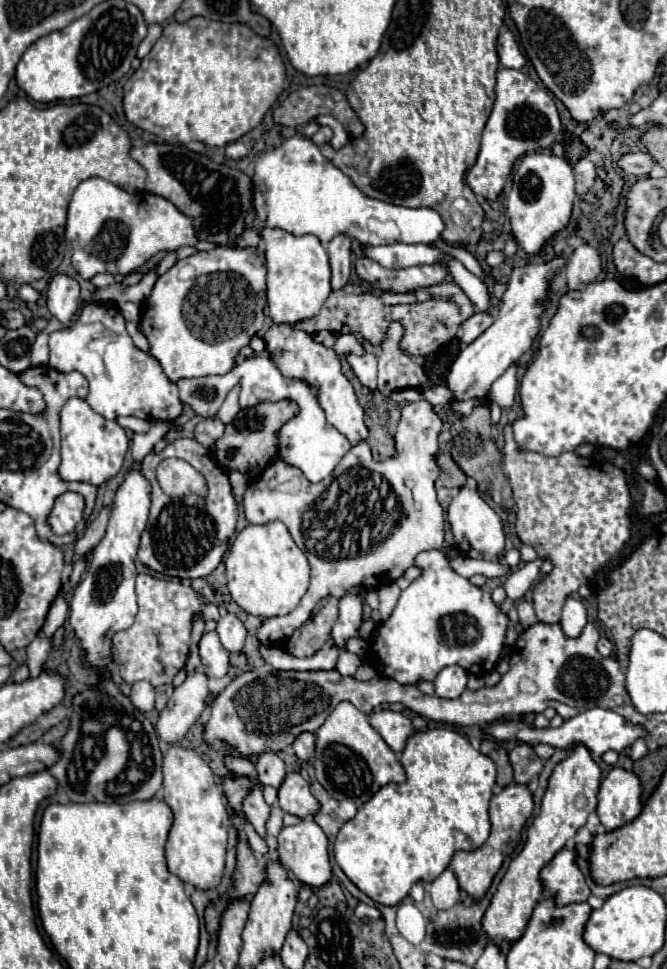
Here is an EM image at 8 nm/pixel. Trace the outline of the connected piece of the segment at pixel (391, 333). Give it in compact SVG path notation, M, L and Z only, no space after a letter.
M393 321L389 323L389 329L387 329L387 335L379 347L379 353L377 353L377 391L383 395L383 397L389 397L397 403L411 403L411 401L419 401L419 399L427 399L431 401L433 405L447 405L447 401L453 399L453 393L447 385L431 385L425 371L413 363L413 359L399 347L401 339L403 339L403 325Z

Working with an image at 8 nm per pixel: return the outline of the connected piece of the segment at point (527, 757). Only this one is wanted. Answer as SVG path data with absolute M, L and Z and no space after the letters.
M527 743L515 745L509 753L509 761L515 771L515 783L521 783L521 785L529 785L529 781L537 777L543 769L543 759L537 757L533 747Z

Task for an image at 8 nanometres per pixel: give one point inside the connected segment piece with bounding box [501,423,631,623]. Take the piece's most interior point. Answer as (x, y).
(574, 511)

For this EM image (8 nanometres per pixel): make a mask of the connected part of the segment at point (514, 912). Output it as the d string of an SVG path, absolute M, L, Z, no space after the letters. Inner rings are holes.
M575 745L567 753L567 757L561 763L557 763L557 767L553 769L553 773L549 777L549 787L543 795L541 813L529 825L527 839L525 839L521 853L509 863L509 869L507 869L505 877L501 879L501 883L499 883L499 887L497 887L493 899L491 899L491 905L485 911L483 931L487 933L489 941L499 937L501 947L507 949L511 945L511 941L515 941L523 935L523 929L525 929L535 905L543 897L543 885L539 881L539 871L543 869L543 865L547 865L555 857L555 853L559 853L563 849L567 839L575 837L577 829L585 825L589 813L597 805L599 781L601 781L601 769L599 769L591 751L585 745ZM577 795L589 797L587 809L575 807Z

